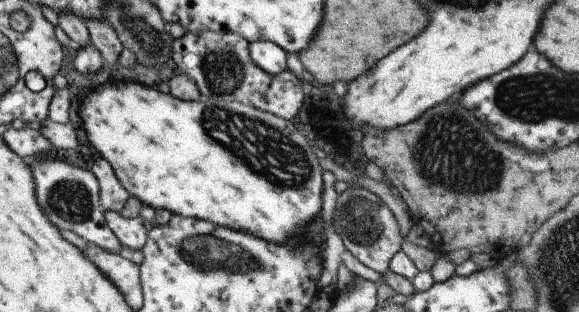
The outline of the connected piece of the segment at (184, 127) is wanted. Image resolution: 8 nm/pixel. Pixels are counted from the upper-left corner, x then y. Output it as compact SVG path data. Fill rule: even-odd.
M118 81L117 83L102 83L94 87L81 100L79 116L83 122L87 139L101 156L112 165L122 186L132 197L139 199L142 206L150 206L158 210L162 208L162 210L169 210L177 215L207 220L223 227L242 228L246 232L254 232L254 236L260 236L268 242L278 242L278 244L296 236L296 230L306 226L322 210L322 168L318 164L319 158L316 158L314 151L310 150L306 137L302 136L295 122L281 119L274 113L261 111L256 107L238 101L226 101L224 98L217 97L208 97L206 102L202 102L202 100L186 102L186 100L178 100L172 94L166 94L138 81Z

